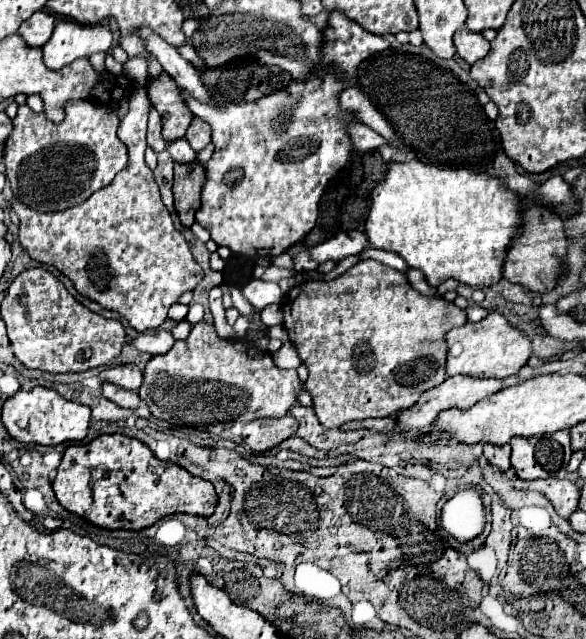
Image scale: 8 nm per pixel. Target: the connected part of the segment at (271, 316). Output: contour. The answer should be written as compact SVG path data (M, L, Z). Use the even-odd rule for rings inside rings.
M272 304L268 305L266 309L260 311L260 319L264 325L272 327L272 325L280 325L282 323L282 311L280 311L280 305Z

